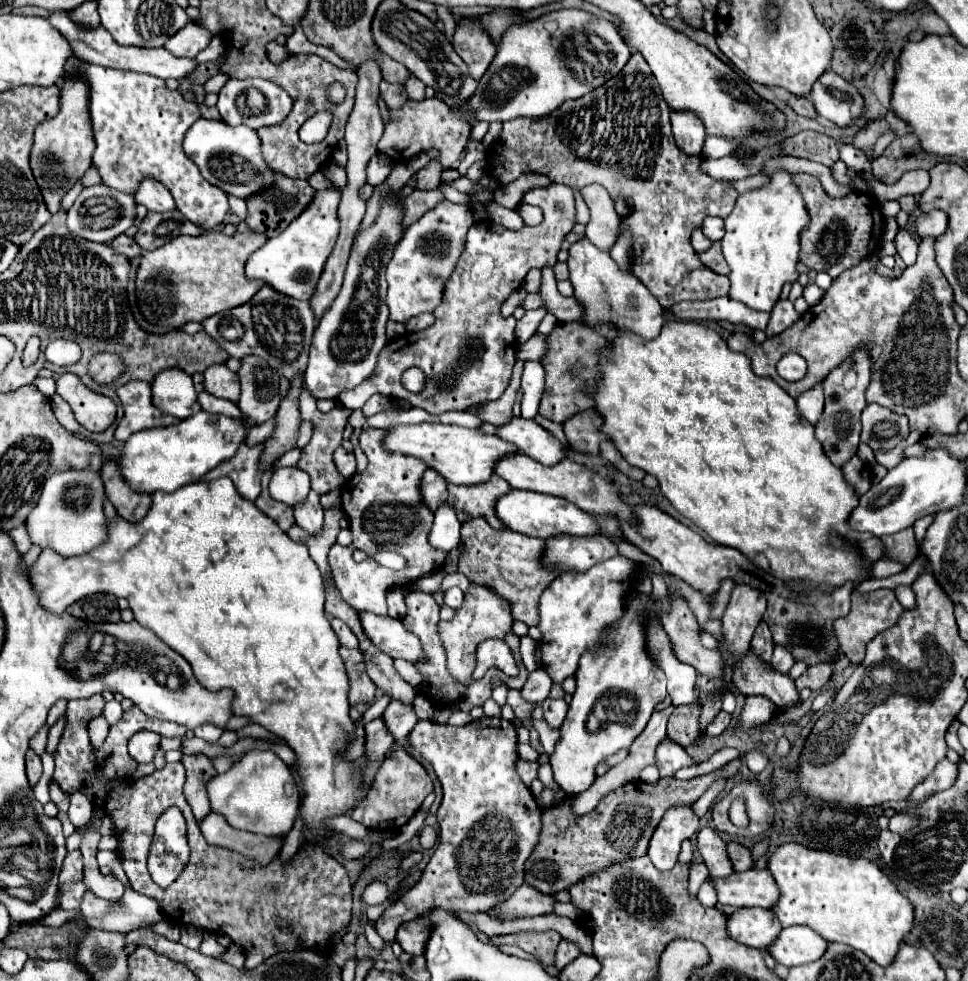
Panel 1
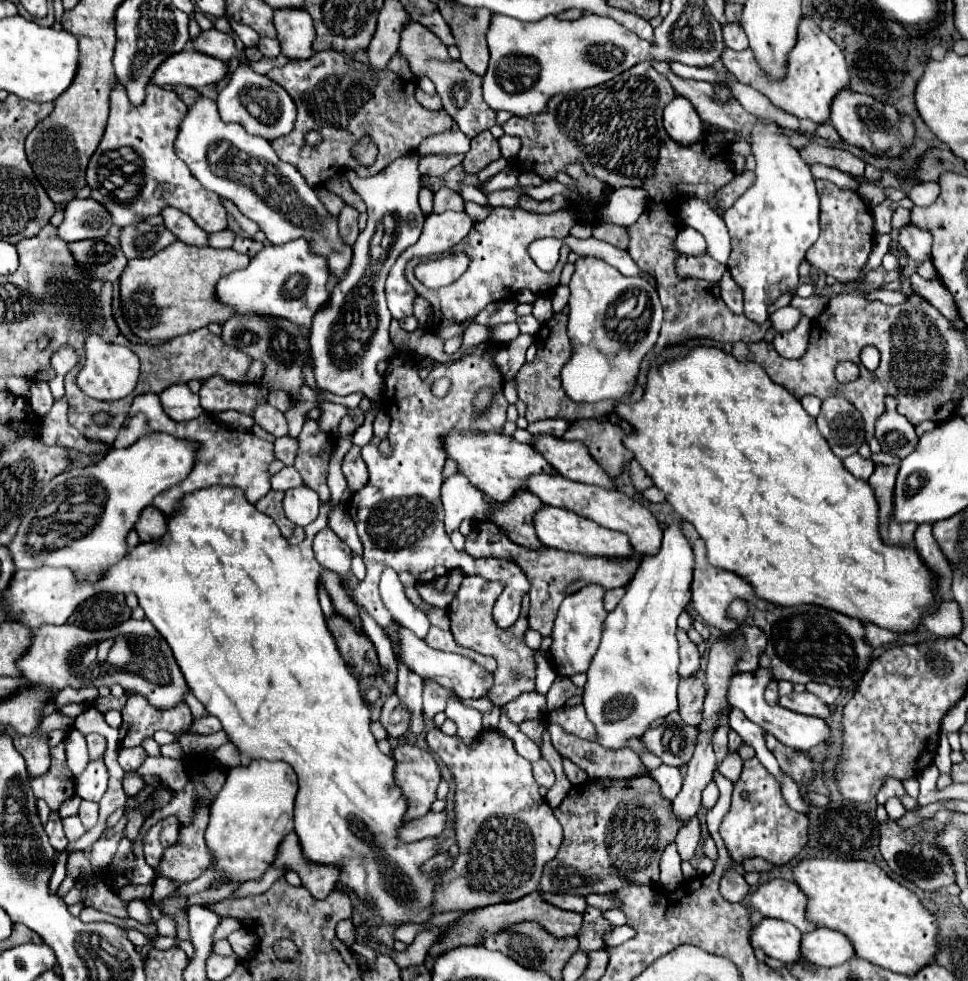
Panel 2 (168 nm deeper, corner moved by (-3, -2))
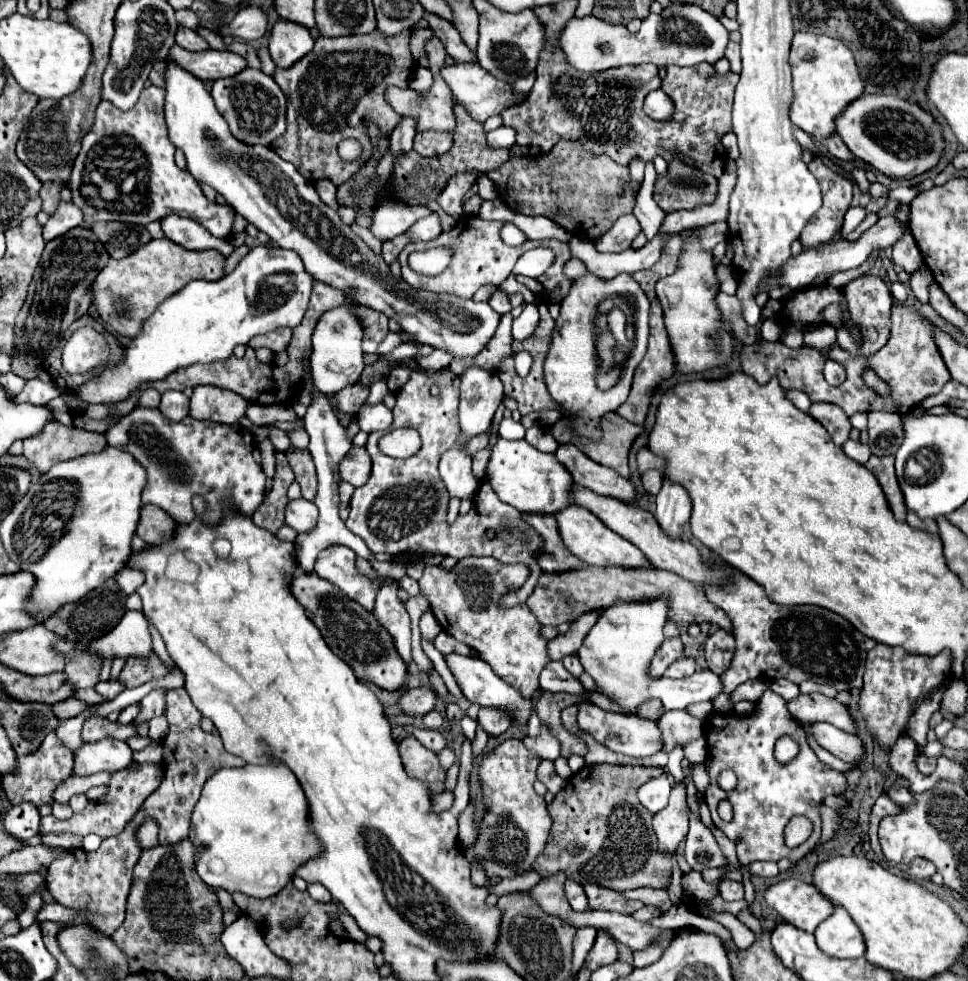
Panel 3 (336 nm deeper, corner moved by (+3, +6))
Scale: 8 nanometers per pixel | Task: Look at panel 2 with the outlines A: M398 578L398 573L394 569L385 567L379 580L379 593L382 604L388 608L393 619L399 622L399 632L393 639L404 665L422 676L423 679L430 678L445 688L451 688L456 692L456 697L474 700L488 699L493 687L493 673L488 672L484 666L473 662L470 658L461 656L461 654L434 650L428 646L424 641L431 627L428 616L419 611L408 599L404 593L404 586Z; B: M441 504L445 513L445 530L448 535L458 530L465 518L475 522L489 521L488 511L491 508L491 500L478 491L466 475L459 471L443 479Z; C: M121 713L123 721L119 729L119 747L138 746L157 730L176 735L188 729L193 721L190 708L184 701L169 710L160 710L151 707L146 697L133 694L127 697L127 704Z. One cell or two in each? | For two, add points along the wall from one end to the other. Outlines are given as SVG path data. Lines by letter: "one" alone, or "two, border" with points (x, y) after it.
A: two, border (400, 627), (407, 627), (423, 640)
B: one
C: one

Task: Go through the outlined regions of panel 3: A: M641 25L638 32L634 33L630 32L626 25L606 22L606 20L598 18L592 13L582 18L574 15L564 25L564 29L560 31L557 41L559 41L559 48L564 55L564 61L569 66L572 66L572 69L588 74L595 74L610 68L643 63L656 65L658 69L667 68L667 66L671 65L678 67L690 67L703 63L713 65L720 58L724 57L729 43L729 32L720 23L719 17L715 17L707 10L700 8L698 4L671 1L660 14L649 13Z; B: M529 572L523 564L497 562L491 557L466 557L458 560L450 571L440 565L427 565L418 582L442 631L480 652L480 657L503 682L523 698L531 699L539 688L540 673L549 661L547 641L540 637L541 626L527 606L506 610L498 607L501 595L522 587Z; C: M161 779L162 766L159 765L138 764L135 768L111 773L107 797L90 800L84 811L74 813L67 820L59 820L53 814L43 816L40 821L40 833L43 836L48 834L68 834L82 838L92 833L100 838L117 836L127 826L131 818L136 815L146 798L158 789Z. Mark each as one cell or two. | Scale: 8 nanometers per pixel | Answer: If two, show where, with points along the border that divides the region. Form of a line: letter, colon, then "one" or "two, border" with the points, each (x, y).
A: one
B: one
C: one

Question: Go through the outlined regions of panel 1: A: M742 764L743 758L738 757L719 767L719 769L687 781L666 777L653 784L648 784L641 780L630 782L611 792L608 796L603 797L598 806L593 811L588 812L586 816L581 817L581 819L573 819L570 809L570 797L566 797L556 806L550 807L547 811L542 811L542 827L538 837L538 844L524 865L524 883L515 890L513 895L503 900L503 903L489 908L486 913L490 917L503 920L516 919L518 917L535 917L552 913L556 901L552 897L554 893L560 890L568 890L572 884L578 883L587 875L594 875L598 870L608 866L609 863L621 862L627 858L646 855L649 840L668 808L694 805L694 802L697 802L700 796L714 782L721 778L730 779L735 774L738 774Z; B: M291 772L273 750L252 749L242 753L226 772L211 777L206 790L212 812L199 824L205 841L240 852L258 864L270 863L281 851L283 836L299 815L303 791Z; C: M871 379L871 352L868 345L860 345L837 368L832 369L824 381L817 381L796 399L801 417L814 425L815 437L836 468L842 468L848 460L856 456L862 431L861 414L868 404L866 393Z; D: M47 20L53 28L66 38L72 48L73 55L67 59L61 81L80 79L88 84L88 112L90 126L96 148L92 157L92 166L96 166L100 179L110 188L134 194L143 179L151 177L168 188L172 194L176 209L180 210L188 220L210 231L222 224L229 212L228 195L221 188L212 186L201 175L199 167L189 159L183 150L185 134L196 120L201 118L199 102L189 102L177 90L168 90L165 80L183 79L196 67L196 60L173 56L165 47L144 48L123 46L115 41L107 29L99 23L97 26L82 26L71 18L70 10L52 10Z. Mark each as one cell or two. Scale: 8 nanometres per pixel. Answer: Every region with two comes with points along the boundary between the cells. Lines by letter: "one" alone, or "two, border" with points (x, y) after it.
A: two, border (524, 883), (528, 883), (542, 893), (551, 895)
B: two, border (212, 811), (220, 814), (233, 827), (267, 836), (280, 836), (282, 838)
C: two, border (822, 381), (824, 403), (822, 413), (816, 421), (816, 425)
D: two, border (73, 55), (87, 62), (141, 71), (164, 80)

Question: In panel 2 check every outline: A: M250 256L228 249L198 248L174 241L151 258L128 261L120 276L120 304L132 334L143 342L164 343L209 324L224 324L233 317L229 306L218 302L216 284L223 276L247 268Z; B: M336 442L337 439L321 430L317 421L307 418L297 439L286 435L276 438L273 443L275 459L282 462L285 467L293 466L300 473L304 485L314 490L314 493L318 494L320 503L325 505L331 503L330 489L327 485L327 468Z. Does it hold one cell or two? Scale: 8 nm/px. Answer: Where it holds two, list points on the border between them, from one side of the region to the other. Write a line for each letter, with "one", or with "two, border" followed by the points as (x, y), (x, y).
A: one
B: two, border (297, 439), (295, 452), (293, 465)

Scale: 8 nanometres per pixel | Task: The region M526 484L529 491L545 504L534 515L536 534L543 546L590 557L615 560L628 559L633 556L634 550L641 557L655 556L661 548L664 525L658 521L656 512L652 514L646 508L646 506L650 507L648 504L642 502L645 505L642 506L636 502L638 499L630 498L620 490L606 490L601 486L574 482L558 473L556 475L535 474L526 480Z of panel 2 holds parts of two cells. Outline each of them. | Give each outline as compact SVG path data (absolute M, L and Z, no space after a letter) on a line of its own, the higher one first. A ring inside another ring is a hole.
M535 474L526 480L529 491L538 496L543 504L554 506L556 508L565 508L571 510L573 514L578 514L588 520L626 534L635 550L641 557L655 556L661 548L661 540L663 540L663 527L657 518L656 512L652 514L647 507L648 504L642 502L638 504L638 499L630 498L617 489L606 490L601 486L583 484L568 480L568 478L556 474Z
M544 505L534 515L534 525L543 546L590 557L615 560L628 559L633 556L633 547L626 534L604 528L588 518L573 514L571 510L565 510L565 508Z

